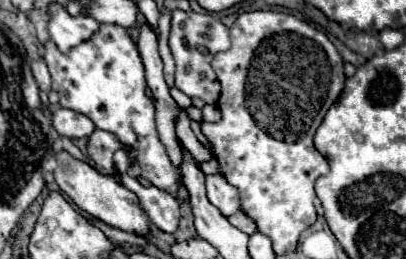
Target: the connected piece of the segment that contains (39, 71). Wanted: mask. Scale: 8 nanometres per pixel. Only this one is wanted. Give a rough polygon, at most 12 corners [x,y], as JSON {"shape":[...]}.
{"shape":[[33,62],[33,76],[43,92],[51,90],[45,62]]}

